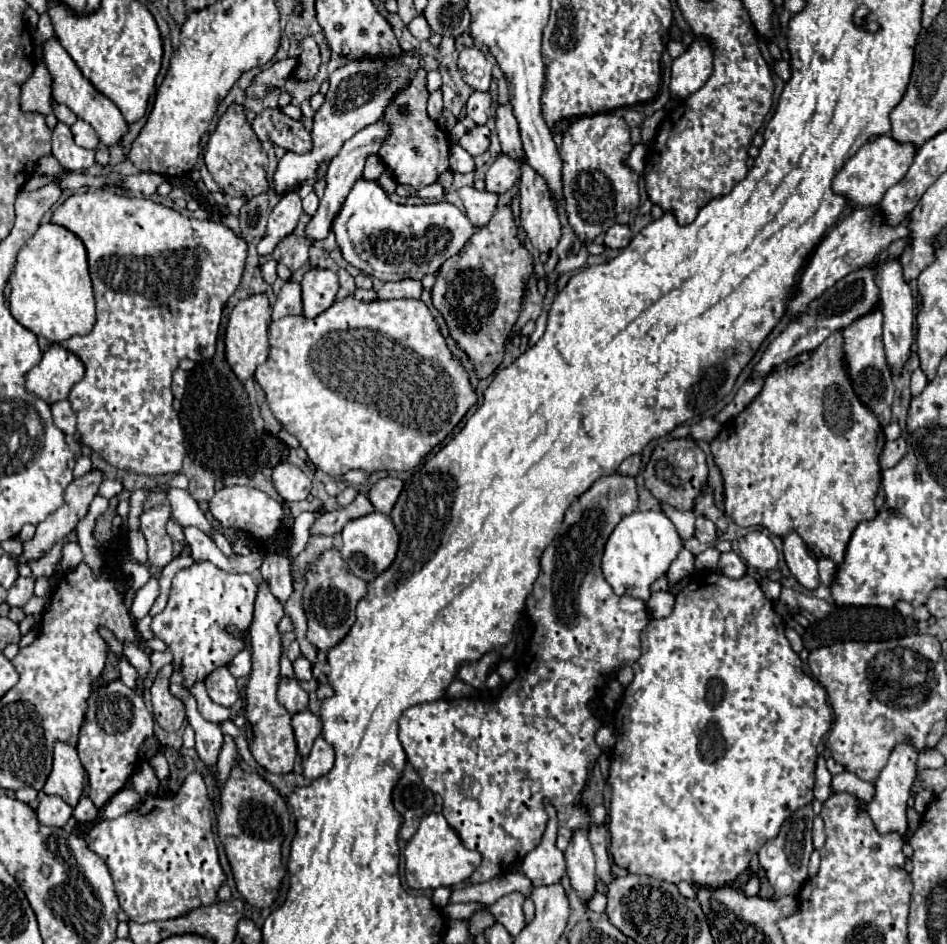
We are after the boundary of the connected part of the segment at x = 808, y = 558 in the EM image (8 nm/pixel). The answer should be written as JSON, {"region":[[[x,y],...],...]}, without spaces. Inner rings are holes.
{"region":[[[790,532],[784,538],[784,558],[788,562],[788,568],[790,568],[792,576],[802,586],[806,586],[808,590],[818,588],[820,578],[818,578],[818,562],[816,562],[816,556],[810,554],[808,546],[798,536],[798,532]]]}

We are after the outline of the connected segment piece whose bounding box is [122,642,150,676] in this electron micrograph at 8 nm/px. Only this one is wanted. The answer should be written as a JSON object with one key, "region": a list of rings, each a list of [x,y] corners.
{"region":[[[124,642],[122,648],[124,648],[124,656],[132,662],[132,666],[138,668],[140,676],[144,676],[150,670],[150,658],[148,658],[148,654],[142,652],[138,646],[134,646],[134,642]]]}

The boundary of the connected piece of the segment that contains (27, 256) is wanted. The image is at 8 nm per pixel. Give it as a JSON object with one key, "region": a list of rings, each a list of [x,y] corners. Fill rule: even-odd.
{"region":[[[40,224],[36,234],[18,250],[16,266],[8,278],[12,286],[12,316],[50,342],[62,342],[70,336],[84,336],[94,328],[96,304],[88,274],[88,258],[82,240],[58,224]]]}

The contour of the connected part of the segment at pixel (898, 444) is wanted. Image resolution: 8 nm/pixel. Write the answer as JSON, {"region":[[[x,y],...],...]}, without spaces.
{"region":[[[896,438],[892,442],[886,442],[886,446],[882,450],[882,458],[880,458],[880,468],[886,470],[886,468],[896,466],[902,460],[904,454],[906,454],[906,442],[904,442],[904,438]]]}

